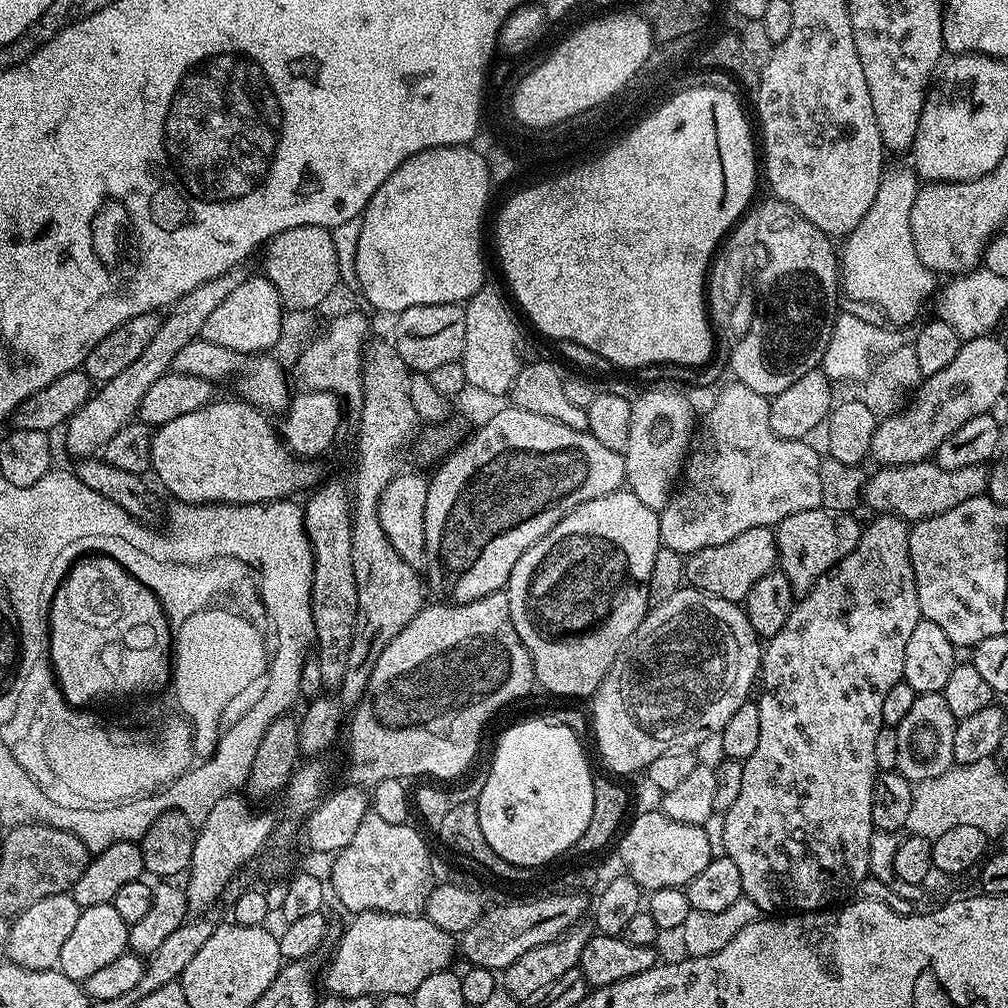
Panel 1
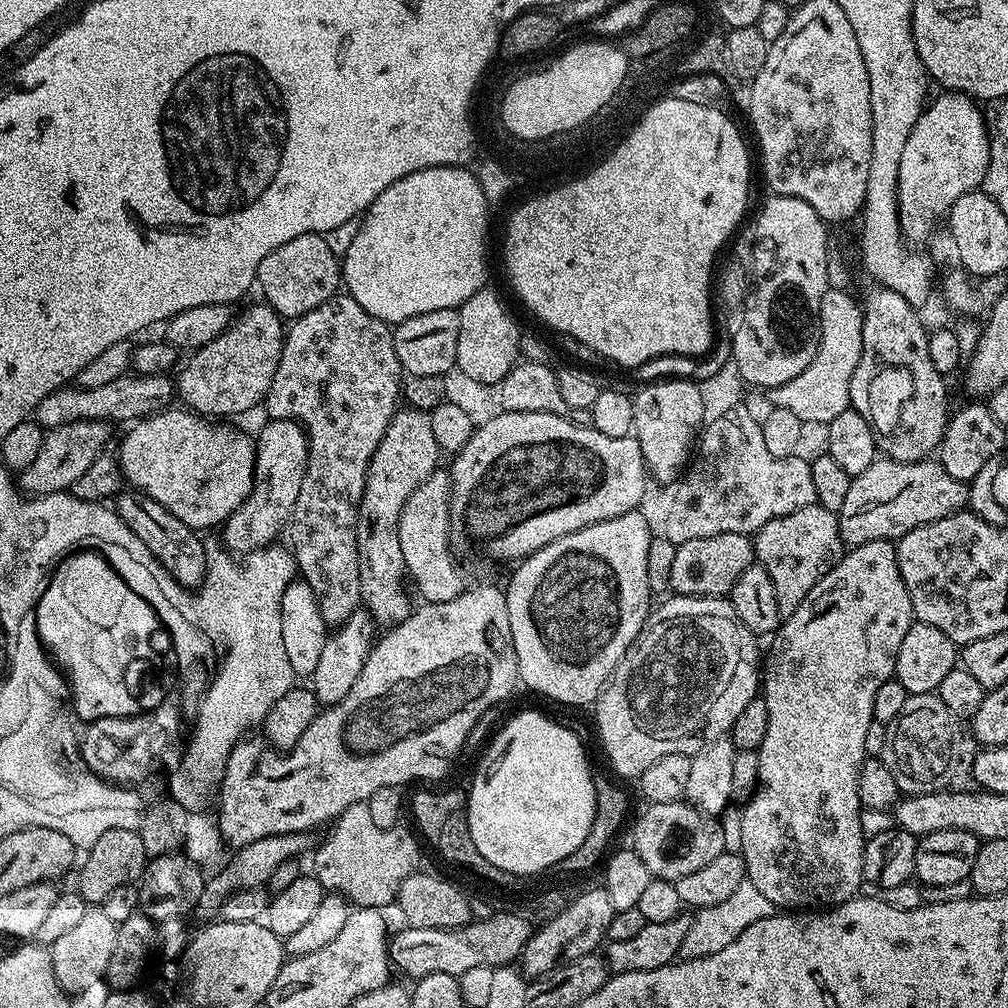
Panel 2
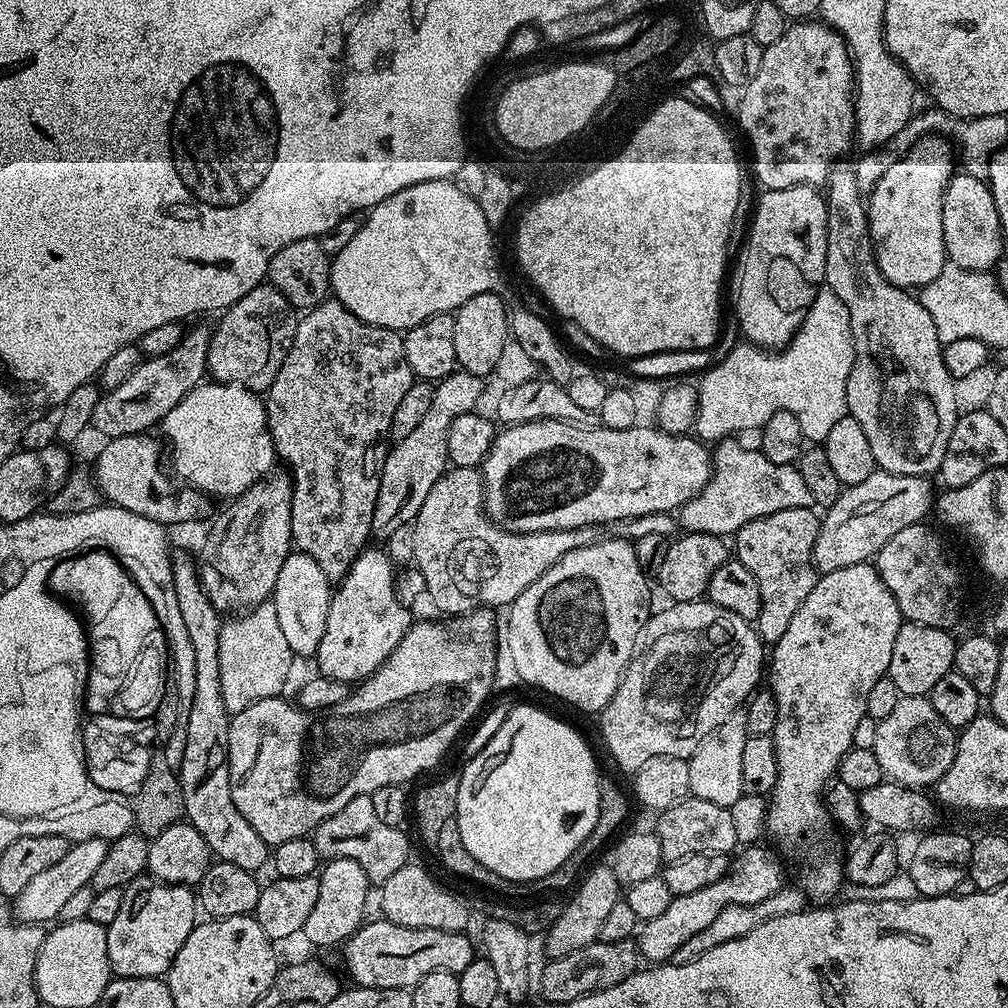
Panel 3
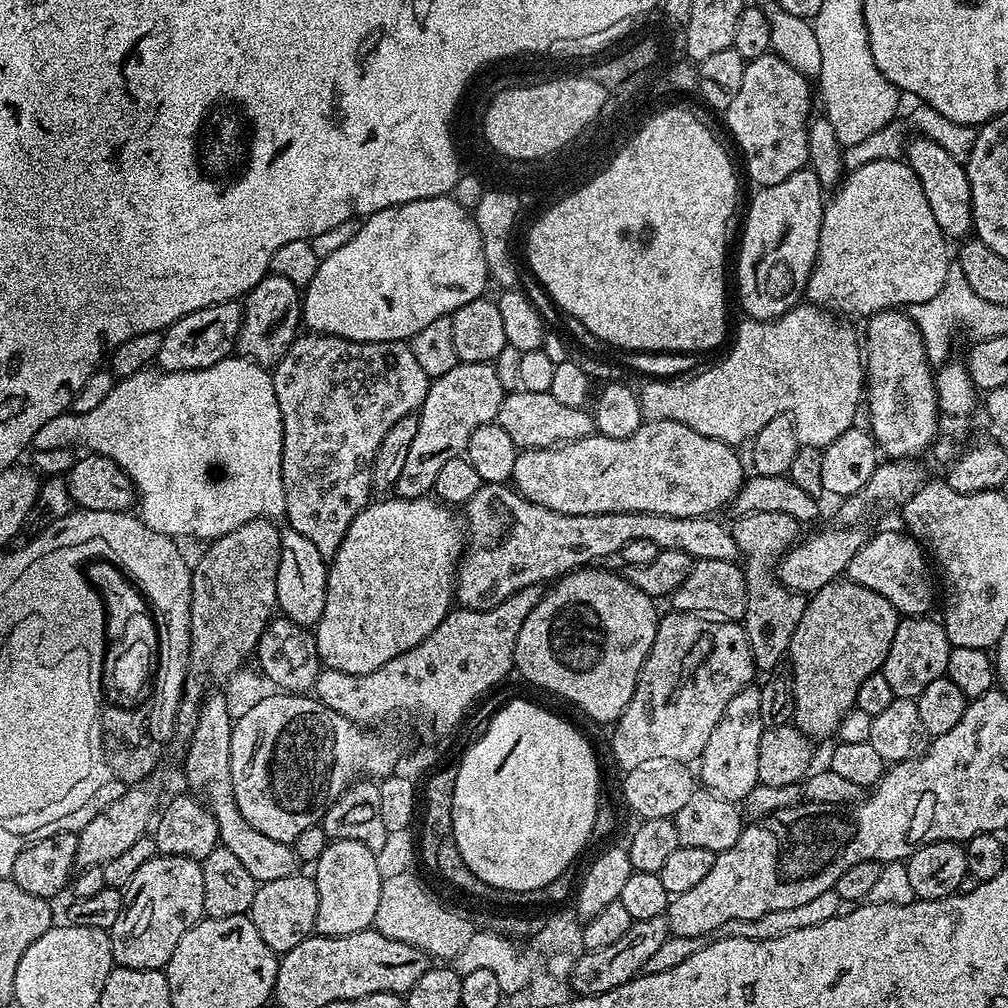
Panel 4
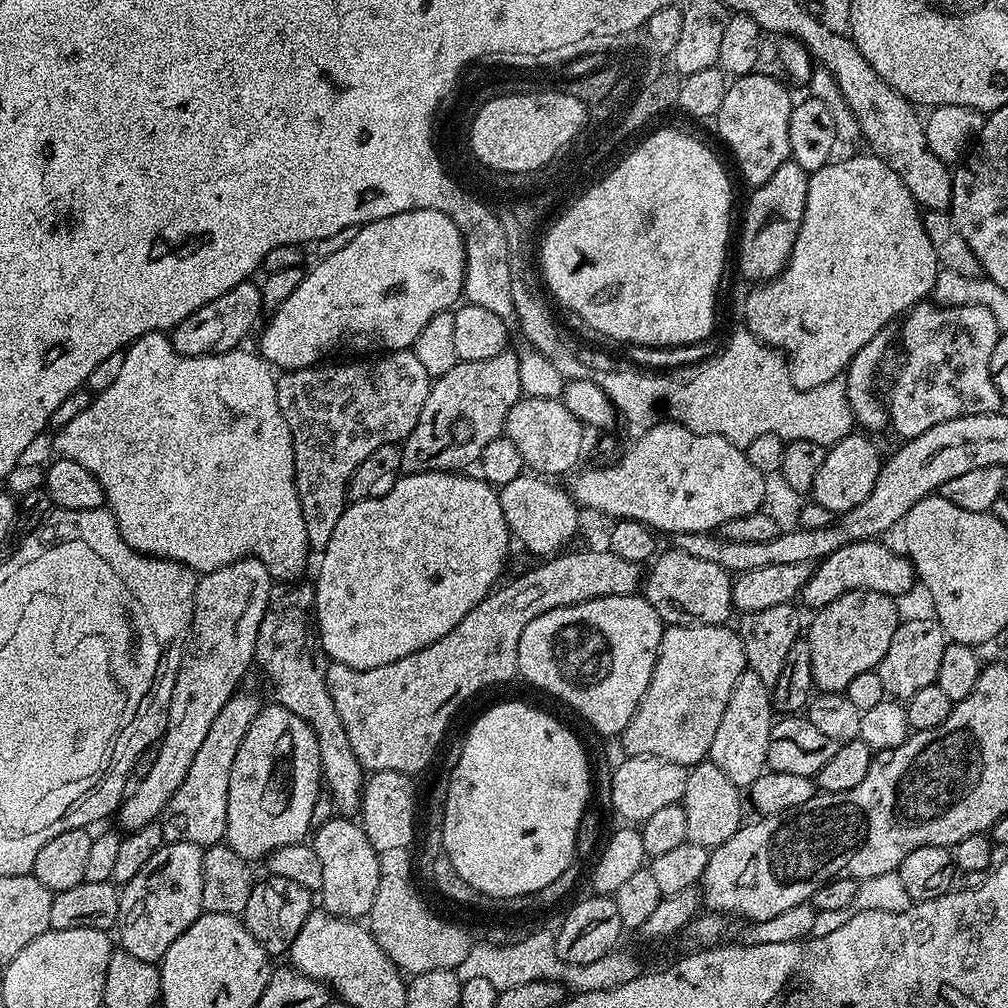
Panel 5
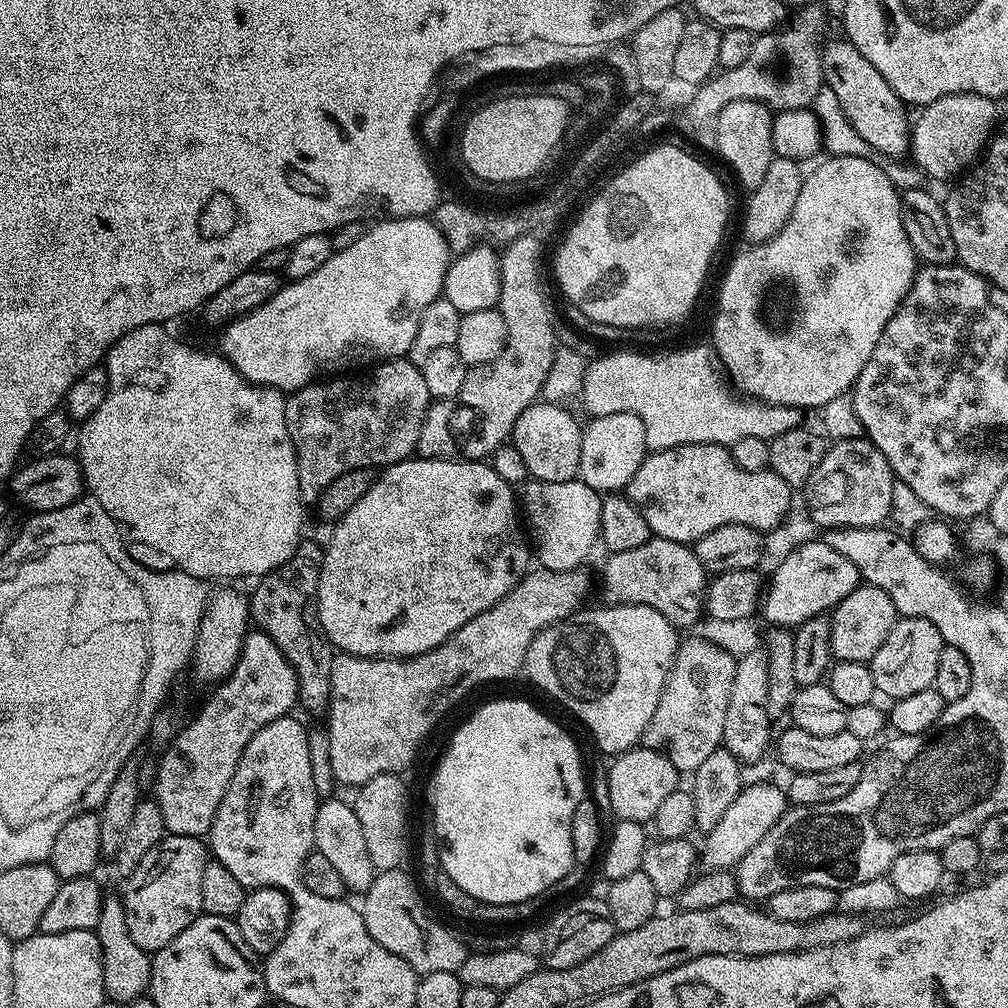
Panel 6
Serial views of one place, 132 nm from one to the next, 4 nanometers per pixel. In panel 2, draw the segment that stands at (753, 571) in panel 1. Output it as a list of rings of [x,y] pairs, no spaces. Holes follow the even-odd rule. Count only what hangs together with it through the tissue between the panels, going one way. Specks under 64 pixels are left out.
[[[714,534],[710,538],[693,538],[691,542],[682,542],[676,546],[674,562],[670,565],[670,582],[668,586],[677,596],[714,596],[717,598],[724,598],[731,593],[734,582],[738,582],[738,578],[742,578],[742,574],[752,563],[754,563],[754,544],[748,536],[743,536],[742,534]]]

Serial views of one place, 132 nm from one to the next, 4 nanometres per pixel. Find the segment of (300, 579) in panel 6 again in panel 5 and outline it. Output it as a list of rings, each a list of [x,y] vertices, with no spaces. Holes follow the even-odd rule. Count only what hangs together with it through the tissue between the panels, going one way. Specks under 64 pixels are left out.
[[[280,582],[273,587],[270,594],[270,602],[268,603],[268,609],[266,614],[262,618],[260,623],[260,629],[258,630],[258,638],[256,639],[256,655],[254,657],[255,663],[260,664],[262,671],[268,675],[268,680],[272,683],[272,692],[274,695],[275,703],[280,704],[286,710],[290,710],[290,714],[298,714],[298,718],[302,718],[311,728],[314,730],[314,736],[318,738],[318,752],[320,754],[320,770],[322,773],[322,780],[325,785],[328,784],[330,789],[330,795],[334,803],[336,804],[336,811],[341,817],[352,818],[359,813],[360,800],[364,796],[364,781],[366,779],[366,770],[358,762],[358,754],[354,754],[354,746],[350,746],[350,738],[346,738],[346,726],[342,726],[342,718],[338,718],[338,709],[334,707],[334,698],[330,698],[330,690],[326,686],[326,670],[330,663],[328,655],[324,653],[324,647],[320,641],[320,629],[316,626],[316,590],[311,583],[304,584],[305,582]]]

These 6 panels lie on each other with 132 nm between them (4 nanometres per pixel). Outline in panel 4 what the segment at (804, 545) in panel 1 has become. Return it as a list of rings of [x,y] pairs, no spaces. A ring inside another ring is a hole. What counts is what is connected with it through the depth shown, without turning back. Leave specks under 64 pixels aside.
[[[774,510],[751,512],[745,516],[737,515],[735,519],[736,521],[731,521],[730,527],[732,537],[742,557],[742,567],[746,578],[746,614],[742,621],[742,627],[752,651],[753,665],[759,671],[761,668],[764,674],[772,674],[779,669],[776,667],[780,663],[785,663],[790,638],[794,638],[794,630],[798,630],[798,621],[801,620],[809,602],[809,597],[805,593],[790,590],[776,578],[776,567],[780,564],[784,553],[801,539],[802,524],[801,521],[790,518],[790,514],[778,514]]]

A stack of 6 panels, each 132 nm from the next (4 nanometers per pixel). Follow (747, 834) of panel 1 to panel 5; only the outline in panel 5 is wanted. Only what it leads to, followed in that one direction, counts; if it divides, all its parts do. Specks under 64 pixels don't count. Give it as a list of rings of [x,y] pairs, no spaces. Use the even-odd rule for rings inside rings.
[[[850,590],[846,594],[842,594],[838,598],[834,598],[834,602],[830,602],[826,607],[819,609],[815,613],[816,616],[812,620],[812,625],[807,625],[806,639],[810,646],[810,666],[812,667],[812,682],[813,685],[820,692],[838,692],[843,693],[850,686],[850,681],[854,679],[858,674],[866,674],[873,670],[879,669],[882,658],[886,654],[886,650],[890,647],[890,638],[894,638],[894,630],[898,630],[898,626],[902,622],[902,615],[896,609],[897,601],[893,597],[882,594],[881,592],[875,592],[874,590]]]

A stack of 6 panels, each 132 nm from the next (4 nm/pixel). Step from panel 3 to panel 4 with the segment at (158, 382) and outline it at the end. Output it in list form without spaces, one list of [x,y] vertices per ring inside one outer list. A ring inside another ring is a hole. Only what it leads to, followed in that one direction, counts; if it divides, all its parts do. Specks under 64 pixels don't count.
[[[240,300],[202,306],[202,310],[178,318],[178,322],[163,333],[162,350],[158,350],[155,363],[165,372],[189,372],[214,366],[214,362],[222,362],[233,355],[243,321],[244,310]]]

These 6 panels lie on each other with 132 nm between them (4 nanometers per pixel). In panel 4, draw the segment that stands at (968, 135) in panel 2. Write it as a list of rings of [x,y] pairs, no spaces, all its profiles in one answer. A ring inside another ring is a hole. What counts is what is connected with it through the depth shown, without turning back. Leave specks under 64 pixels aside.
[[[900,158],[869,162],[861,168],[851,169],[825,203],[816,264],[808,279],[807,299],[844,318],[869,318],[888,309],[900,310],[921,304],[934,298],[946,282],[950,267],[948,247],[949,241],[930,210],[930,202],[926,202],[922,182],[918,182],[918,174],[914,174],[910,165]]]

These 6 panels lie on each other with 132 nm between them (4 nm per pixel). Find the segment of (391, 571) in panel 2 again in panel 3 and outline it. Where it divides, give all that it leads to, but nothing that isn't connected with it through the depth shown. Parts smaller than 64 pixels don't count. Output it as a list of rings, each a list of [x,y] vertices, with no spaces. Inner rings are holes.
[[[457,370],[445,380],[439,381],[435,385],[434,406],[422,417],[422,423],[416,427],[407,438],[395,441],[388,449],[388,456],[384,459],[382,474],[380,475],[380,485],[378,486],[378,502],[374,506],[374,522],[372,523],[372,536],[375,539],[384,540],[391,532],[400,532],[409,527],[416,519],[418,510],[422,510],[422,502],[426,502],[426,494],[430,494],[430,489],[438,478],[443,476],[449,467],[448,451],[446,450],[446,434],[450,434],[450,424],[458,414],[477,411],[480,399],[484,396],[485,381],[479,376],[470,374],[463,370]]]

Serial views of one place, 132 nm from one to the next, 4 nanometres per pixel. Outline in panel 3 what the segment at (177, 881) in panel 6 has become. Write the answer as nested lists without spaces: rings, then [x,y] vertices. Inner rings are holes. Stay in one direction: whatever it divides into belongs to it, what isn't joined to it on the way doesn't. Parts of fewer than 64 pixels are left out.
[[[147,874],[130,882],[114,922],[106,926],[106,954],[113,977],[167,977],[174,958],[178,958],[178,950],[182,950],[182,942],[190,938],[198,923],[196,912],[198,916],[198,896],[191,887],[164,884]]]

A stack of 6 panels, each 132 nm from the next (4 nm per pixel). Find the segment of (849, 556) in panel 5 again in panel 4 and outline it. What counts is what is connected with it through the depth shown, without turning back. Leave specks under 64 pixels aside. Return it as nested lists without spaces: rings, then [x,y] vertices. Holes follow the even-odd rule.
[[[899,531],[869,535],[858,554],[850,558],[847,579],[874,590],[874,594],[882,594],[901,617],[928,616],[932,608],[932,576],[928,573],[925,549],[907,531]]]

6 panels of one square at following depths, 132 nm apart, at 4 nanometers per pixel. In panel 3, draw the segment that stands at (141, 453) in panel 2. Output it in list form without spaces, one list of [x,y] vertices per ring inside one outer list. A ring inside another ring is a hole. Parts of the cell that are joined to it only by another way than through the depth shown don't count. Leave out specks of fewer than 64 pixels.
[[[148,434],[123,436],[107,441],[103,445],[105,448],[97,454],[96,464],[94,463],[96,486],[100,489],[101,497],[109,505],[130,510],[130,514],[150,518],[165,526],[188,524],[191,520],[207,521],[214,512],[213,501],[194,488],[175,488],[177,485],[173,477],[169,473],[168,477],[160,465],[161,441],[151,440],[150,437]]]

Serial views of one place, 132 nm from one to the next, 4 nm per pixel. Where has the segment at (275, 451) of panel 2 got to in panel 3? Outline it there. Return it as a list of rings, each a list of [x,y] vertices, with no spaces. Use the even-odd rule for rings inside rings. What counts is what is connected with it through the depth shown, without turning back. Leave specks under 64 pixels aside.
[[[284,470],[273,471],[258,482],[254,482],[250,490],[235,497],[229,504],[232,505],[225,512],[217,511],[211,521],[212,529],[209,530],[208,537],[200,548],[200,556],[198,555],[198,571],[202,586],[217,612],[243,614],[265,603],[275,593],[278,574],[282,571],[282,562],[286,562],[289,552],[293,551],[290,526],[292,477]]]

